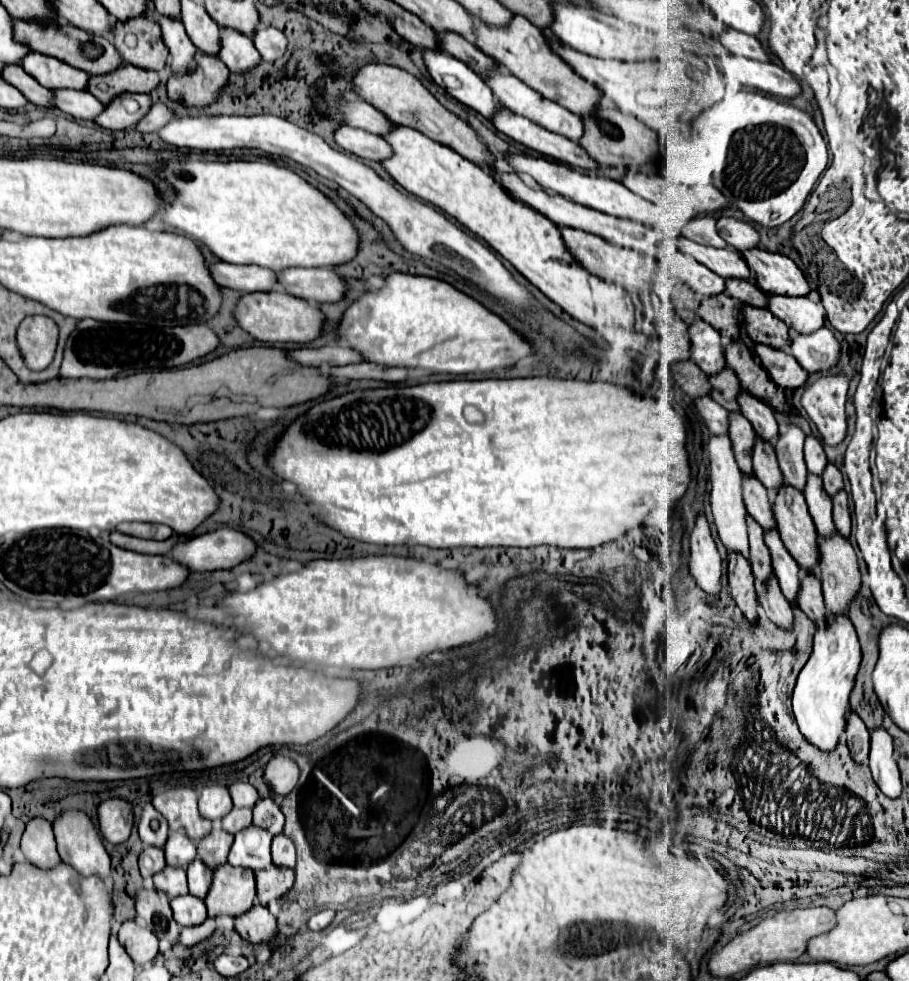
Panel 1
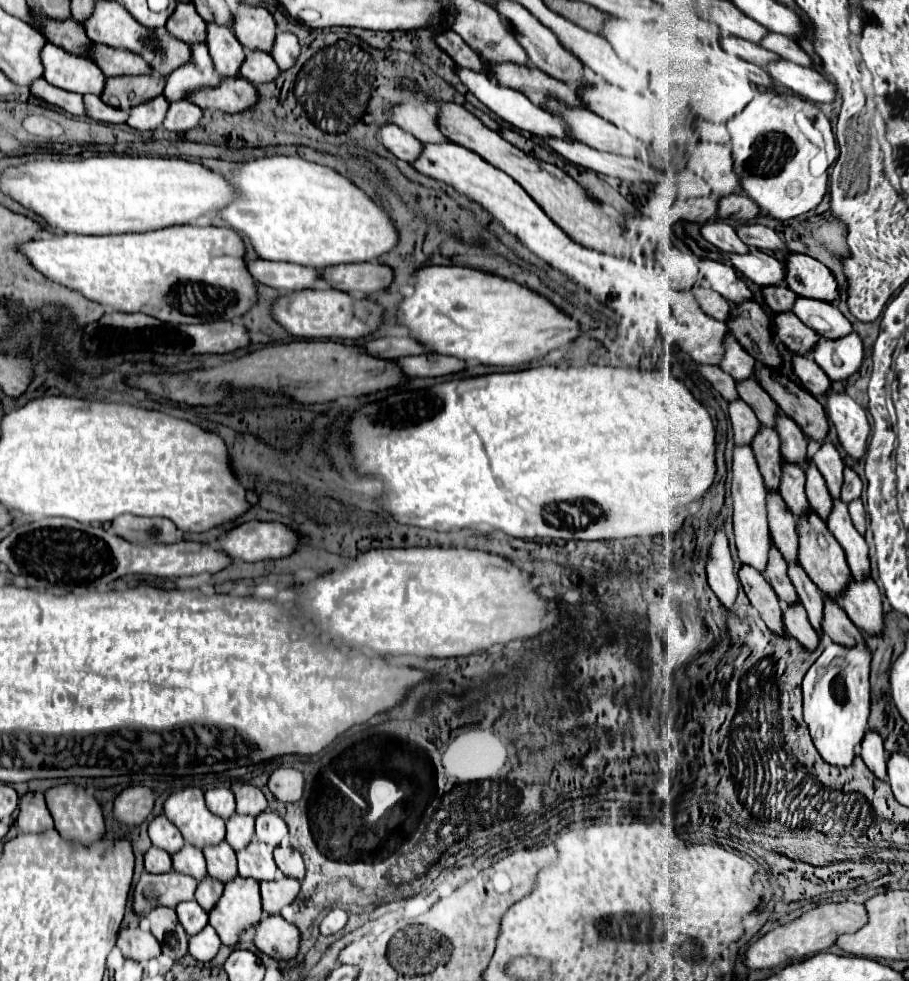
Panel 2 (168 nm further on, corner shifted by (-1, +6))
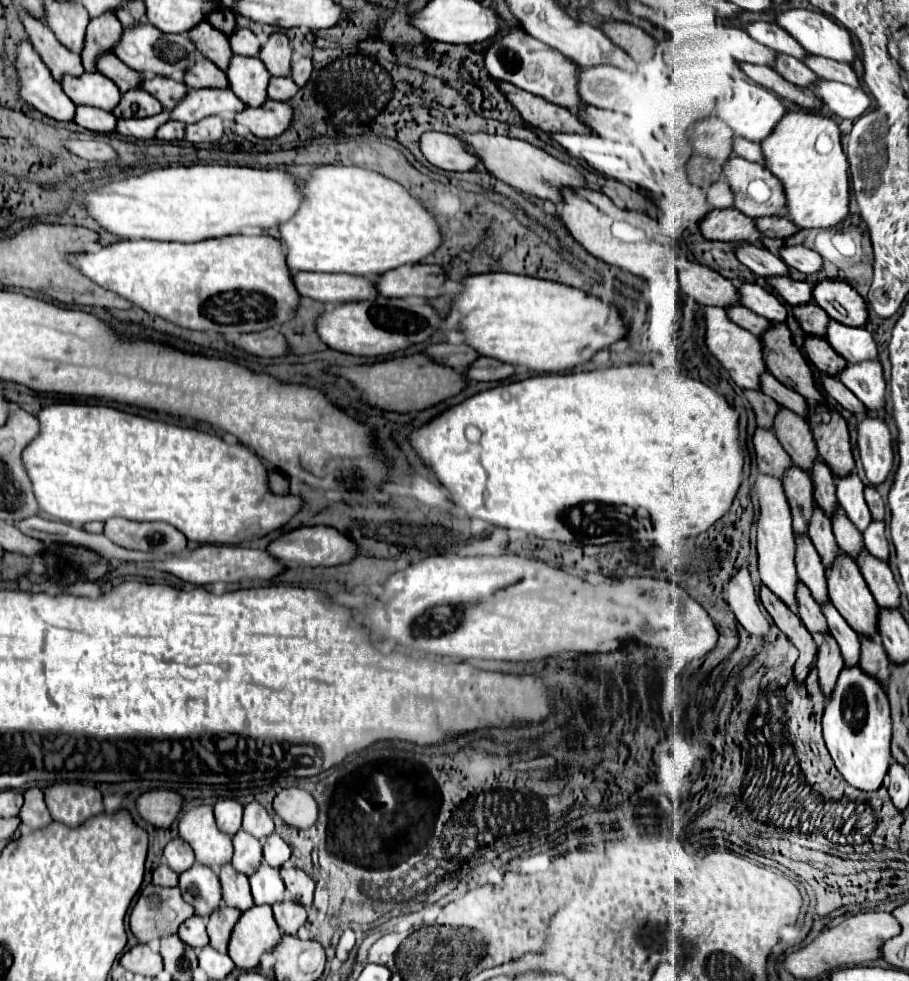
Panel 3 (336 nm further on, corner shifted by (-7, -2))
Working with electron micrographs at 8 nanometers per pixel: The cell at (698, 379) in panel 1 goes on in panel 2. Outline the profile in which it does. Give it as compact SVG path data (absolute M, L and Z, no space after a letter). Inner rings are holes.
M700 365L700 373L712 383L712 387L728 401L736 401L740 399L738 391L736 391L736 381L724 373L720 367L714 367L714 365Z

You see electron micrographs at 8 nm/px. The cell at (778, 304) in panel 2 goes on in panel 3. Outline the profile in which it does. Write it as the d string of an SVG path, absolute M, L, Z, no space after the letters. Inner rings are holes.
M804 303L804 307L792 307L792 315L796 317L796 321L800 323L800 327L808 335L820 335L820 337L824 337L826 323L828 323L830 317L816 303Z

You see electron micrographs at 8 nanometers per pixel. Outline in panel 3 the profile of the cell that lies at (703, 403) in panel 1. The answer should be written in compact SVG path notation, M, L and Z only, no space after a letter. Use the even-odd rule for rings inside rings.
M758 427L754 431L752 443L754 443L754 451L756 451L756 463L762 473L768 473L768 475L774 475L780 479L784 475L784 471L792 465L790 455L784 453L780 441L774 437L772 431L764 431L762 427Z

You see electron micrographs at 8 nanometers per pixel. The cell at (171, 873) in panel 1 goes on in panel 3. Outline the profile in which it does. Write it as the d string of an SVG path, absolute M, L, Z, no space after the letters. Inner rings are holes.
M150 883L140 891L140 897L130 913L130 929L138 943L148 943L176 933L178 927L192 915L192 905L184 903L180 887L170 889Z

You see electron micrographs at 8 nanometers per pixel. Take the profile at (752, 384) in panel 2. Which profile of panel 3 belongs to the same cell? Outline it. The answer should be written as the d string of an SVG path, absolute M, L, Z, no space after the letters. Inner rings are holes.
M780 407L774 419L774 425L772 425L772 433L778 437L778 441L782 443L784 451L792 457L792 461L800 469L808 471L812 461L818 457L808 421L792 413L790 409Z

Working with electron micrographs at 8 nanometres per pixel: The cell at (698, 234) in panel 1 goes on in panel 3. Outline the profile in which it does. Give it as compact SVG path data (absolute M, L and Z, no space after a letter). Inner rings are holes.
M740 243L734 249L734 255L742 265L746 265L752 273L756 273L760 277L786 275L788 273L786 263L778 255L770 253L768 249L762 249L762 247L756 247L750 243Z

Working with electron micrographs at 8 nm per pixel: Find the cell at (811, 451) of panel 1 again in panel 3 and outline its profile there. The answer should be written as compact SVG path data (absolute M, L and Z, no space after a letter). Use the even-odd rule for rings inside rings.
M850 473L846 477L836 477L838 503L844 507L848 519L852 519L858 531L864 531L866 525L872 521L862 491L864 491L864 483L858 479L856 473Z

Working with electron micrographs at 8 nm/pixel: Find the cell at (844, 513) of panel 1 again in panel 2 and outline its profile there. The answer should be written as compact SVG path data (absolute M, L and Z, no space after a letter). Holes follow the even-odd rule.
M856 499L856 501L848 503L848 509L850 509L850 517L854 521L854 527L858 529L860 535L864 535L866 533L866 509L864 509L862 501Z

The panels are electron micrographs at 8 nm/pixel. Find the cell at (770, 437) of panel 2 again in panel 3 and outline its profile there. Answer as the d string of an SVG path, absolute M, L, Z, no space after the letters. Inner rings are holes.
M796 465L788 467L788 475L782 479L784 493L792 511L792 521L794 521L794 531L796 533L806 533L808 519L812 515L812 481L806 471L800 471Z

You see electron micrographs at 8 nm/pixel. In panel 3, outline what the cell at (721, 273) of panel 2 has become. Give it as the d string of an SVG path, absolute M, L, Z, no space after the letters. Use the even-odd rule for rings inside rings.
M740 283L740 305L748 307L752 313L766 317L768 321L784 321L788 315L788 307L774 293L762 289L756 283Z

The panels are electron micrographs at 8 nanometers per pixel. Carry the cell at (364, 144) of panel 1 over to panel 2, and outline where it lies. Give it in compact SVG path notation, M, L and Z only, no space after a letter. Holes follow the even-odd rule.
M392 123L386 127L380 127L380 141L390 149L390 153L394 153L398 159L404 159L408 163L416 161L424 151L422 141L418 141L412 133Z

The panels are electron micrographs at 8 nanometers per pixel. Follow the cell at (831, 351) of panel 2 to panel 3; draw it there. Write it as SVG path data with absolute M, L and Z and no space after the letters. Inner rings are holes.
M878 361L848 363L836 375L868 409L878 411L884 407L886 383L882 377L882 367Z

